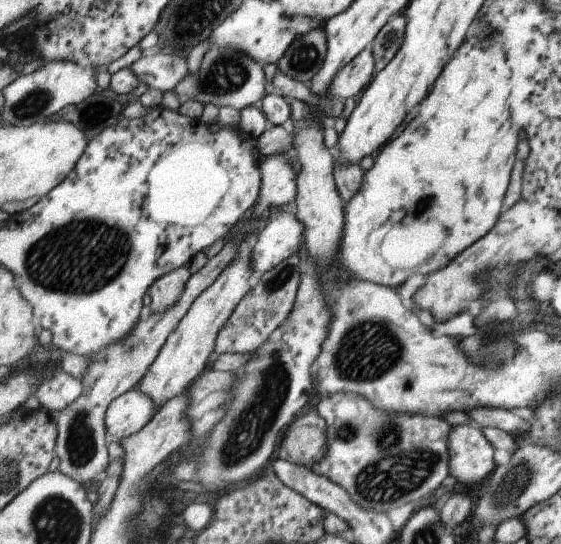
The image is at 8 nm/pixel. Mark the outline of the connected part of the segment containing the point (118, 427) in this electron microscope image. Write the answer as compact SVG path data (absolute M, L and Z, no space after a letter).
M137 387L119 396L109 406L106 416L110 438L136 435L156 418L157 404L148 393Z

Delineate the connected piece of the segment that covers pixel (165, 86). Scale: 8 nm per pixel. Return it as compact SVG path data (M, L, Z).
M155 54L140 57L128 66L140 78L140 82L162 93L174 91L175 86L189 75L187 58L175 54Z

